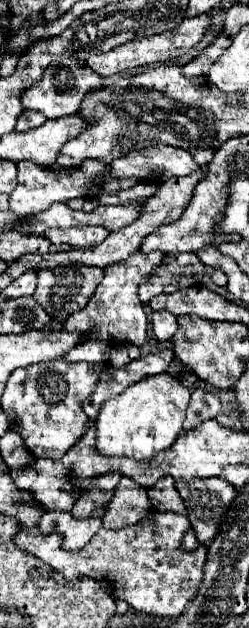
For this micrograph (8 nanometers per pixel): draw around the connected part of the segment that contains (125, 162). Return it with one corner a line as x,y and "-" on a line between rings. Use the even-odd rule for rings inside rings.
153,145
143,151
131,151
123,159
115,159
109,171
115,177
139,177
149,183
163,183
171,177
187,177
197,171
199,165
189,151

